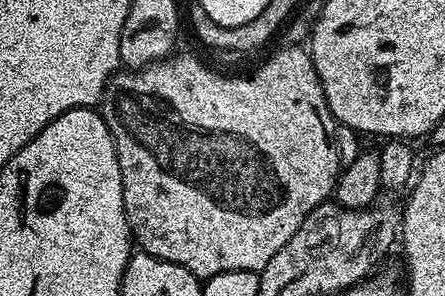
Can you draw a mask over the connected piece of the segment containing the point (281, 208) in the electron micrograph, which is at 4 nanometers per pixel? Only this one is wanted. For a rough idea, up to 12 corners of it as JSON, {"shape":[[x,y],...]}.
{"shape":[[302,46],[171,54],[100,111],[133,243],[261,273],[331,199]]}

